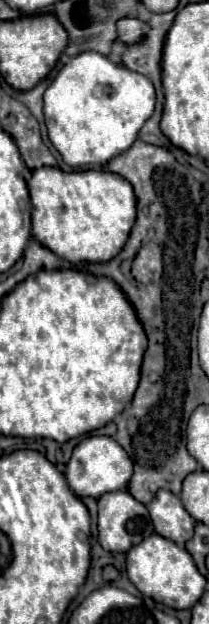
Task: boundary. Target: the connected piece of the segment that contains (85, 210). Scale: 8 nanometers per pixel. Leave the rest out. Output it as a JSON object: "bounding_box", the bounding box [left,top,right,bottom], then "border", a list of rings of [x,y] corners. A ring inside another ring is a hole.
{"bounding_box":[29,168,135,262],"border":[[[39,168],[33,170],[29,180],[29,194],[33,204],[33,238],[69,262],[109,262],[109,258],[115,258],[123,250],[135,222],[133,188],[127,180],[113,172],[61,172],[59,168]]]}

